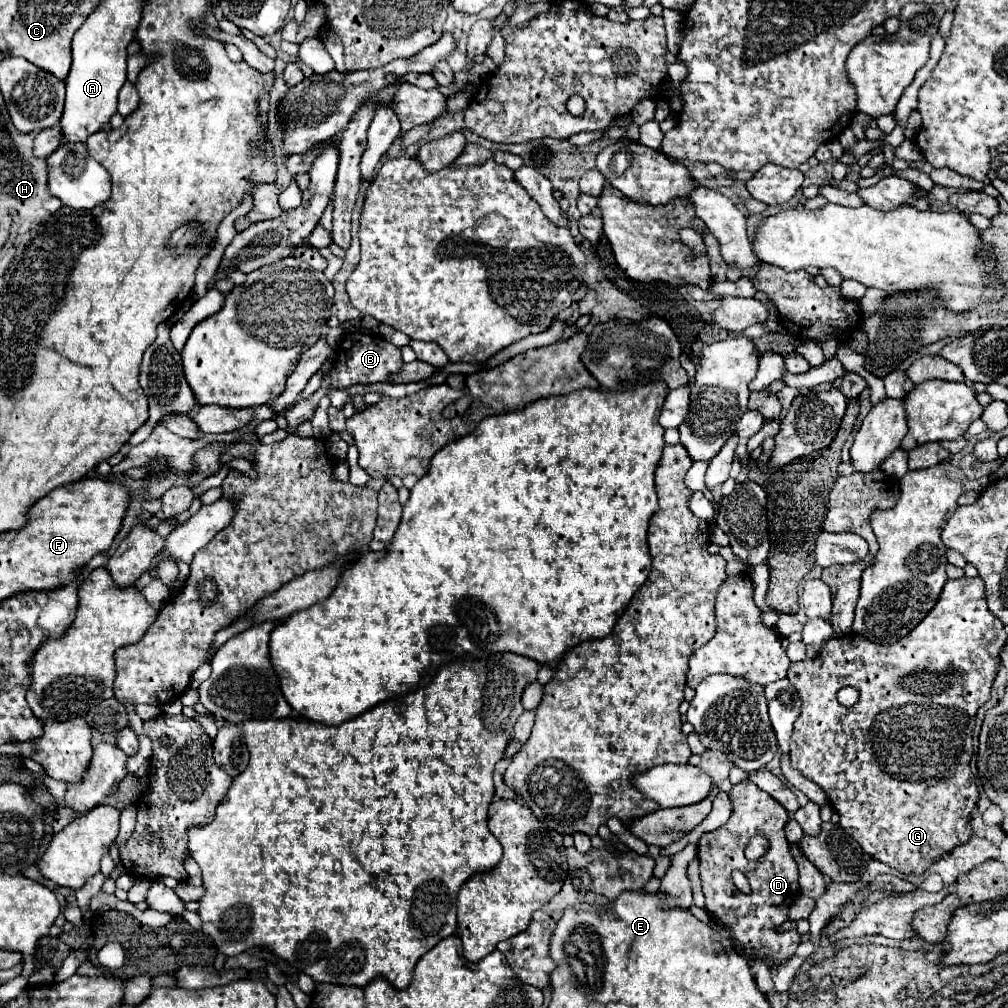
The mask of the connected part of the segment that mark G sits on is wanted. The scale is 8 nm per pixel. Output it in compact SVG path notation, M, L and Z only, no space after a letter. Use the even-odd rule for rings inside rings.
M959 578L959 580L947 580L939 602L935 604L935 608L923 618L923 622L909 632L905 638L897 640L891 646L879 646L869 642L865 636L859 634L847 634L847 636L837 636L827 640L827 644L821 648L821 652L815 658L805 658L801 662L793 662L787 678L789 682L799 690L799 696L803 700L803 712L799 716L799 720L795 722L795 730L791 734L791 764L803 772L803 776L807 776L809 780L813 780L815 784L819 784L831 806L835 808L835 812L841 818L841 828L855 838L861 848L873 856L875 860L895 868L901 874L923 874L933 860L937 860L941 854L951 852L955 846L965 844L971 838L971 826L969 826L969 818L971 818L971 810L975 808L977 800L979 800L979 792L977 792L977 784L975 778L969 770L969 762L973 756L973 726L975 726L975 714L977 710L989 700L991 696L991 686L997 674L997 666L999 666L999 652L1005 646L1007 640L1007 632L1005 626L1001 624L1001 620L997 620L989 608L987 608L987 600L985 600L985 584L983 580L977 578ZM843 686L853 686L859 690L859 702L851 708L845 708L839 704L837 700L837 692Z

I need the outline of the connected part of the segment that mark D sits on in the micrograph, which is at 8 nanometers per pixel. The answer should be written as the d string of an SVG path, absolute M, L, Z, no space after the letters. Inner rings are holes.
M749 780L735 784L729 792L733 814L717 830L707 832L699 840L699 862L701 862L701 880L705 892L705 910L709 916L731 932L733 946L741 950L747 960L765 958L771 964L783 964L795 956L795 950L801 942L797 930L777 934L773 928L789 920L789 906L799 898L799 874L793 854L789 852L789 842L785 838L785 824L789 820L787 810L767 796L767 792L755 788ZM763 834L769 838L771 846L765 856L759 860L745 858L745 846L751 836ZM733 870L739 870L747 876L751 892L743 894L733 884Z

